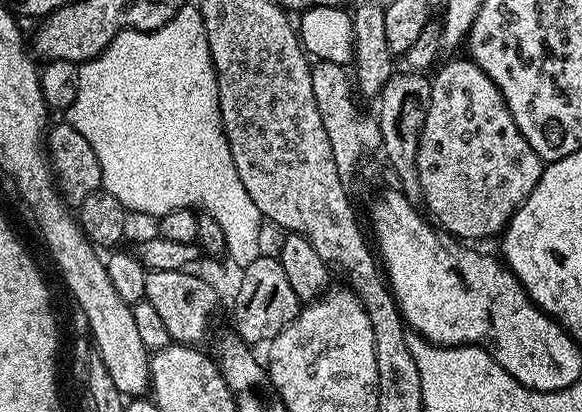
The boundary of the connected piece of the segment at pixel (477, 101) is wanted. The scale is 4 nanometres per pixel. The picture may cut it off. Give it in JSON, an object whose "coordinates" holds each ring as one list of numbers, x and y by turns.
{"coordinates":[[451,60,436,76,431,101,426,101,425,107,426,118,419,129,416,166,426,210,439,219,438,227,444,233,452,232,463,242,483,240,494,232,502,233,517,209,529,198,533,186,537,186,545,164,521,134,499,87,475,65,474,60]]}

